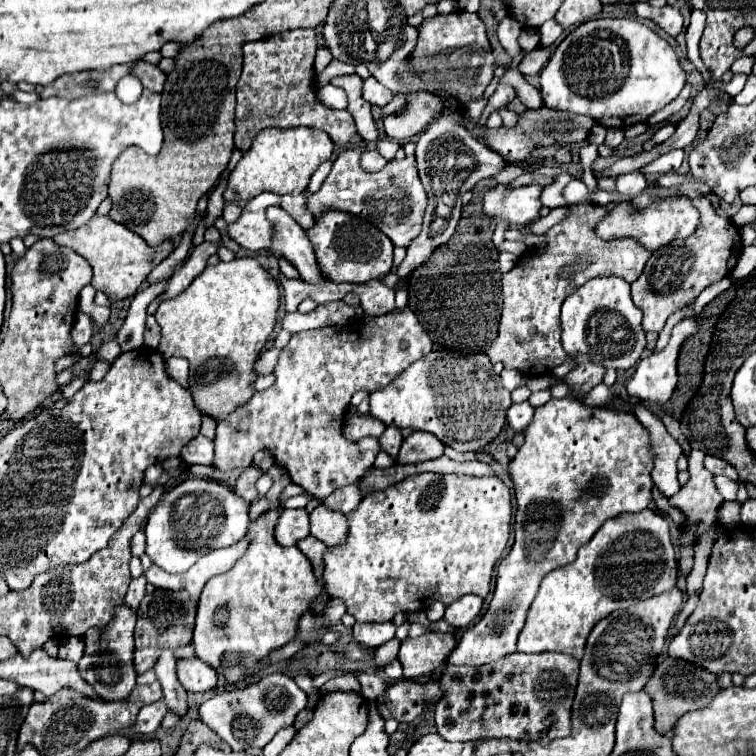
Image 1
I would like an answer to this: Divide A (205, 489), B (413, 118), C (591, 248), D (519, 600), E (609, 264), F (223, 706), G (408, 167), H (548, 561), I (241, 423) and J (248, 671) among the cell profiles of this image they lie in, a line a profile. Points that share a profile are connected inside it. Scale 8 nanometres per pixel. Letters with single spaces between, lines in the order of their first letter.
A
B
C E
D H
F
G
I
J

